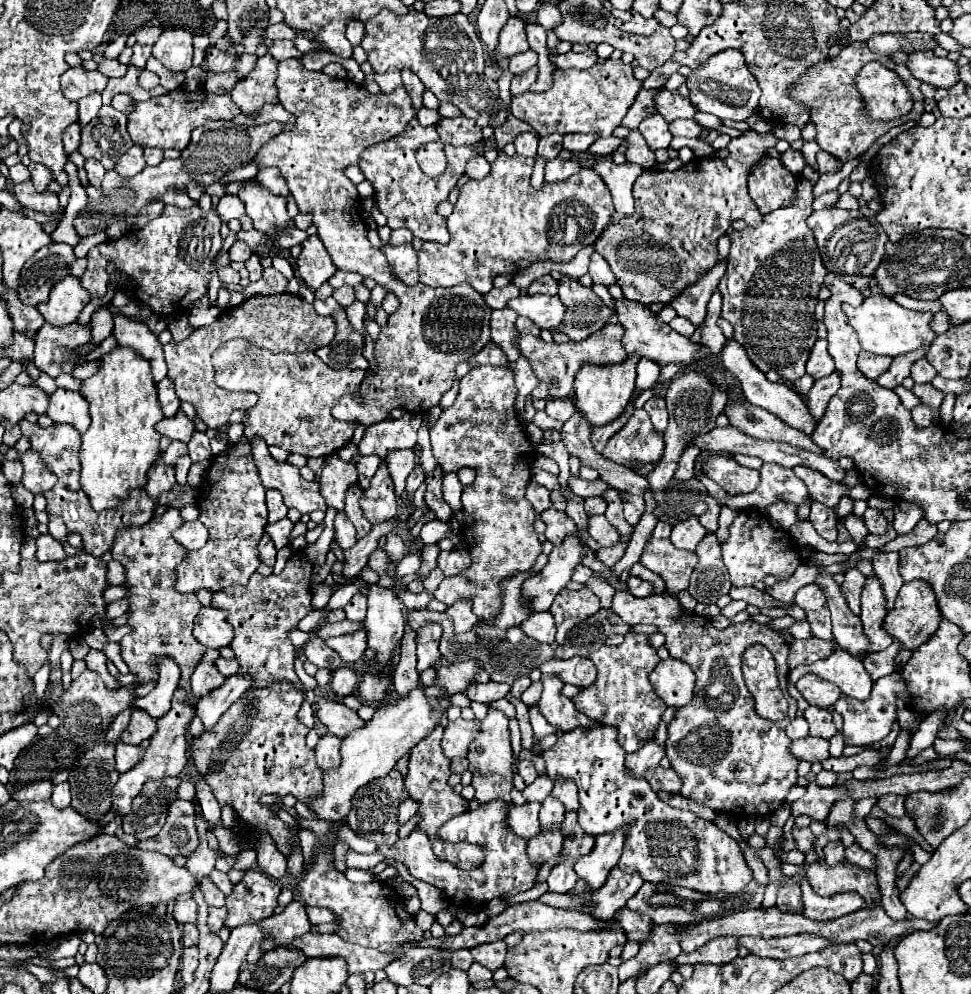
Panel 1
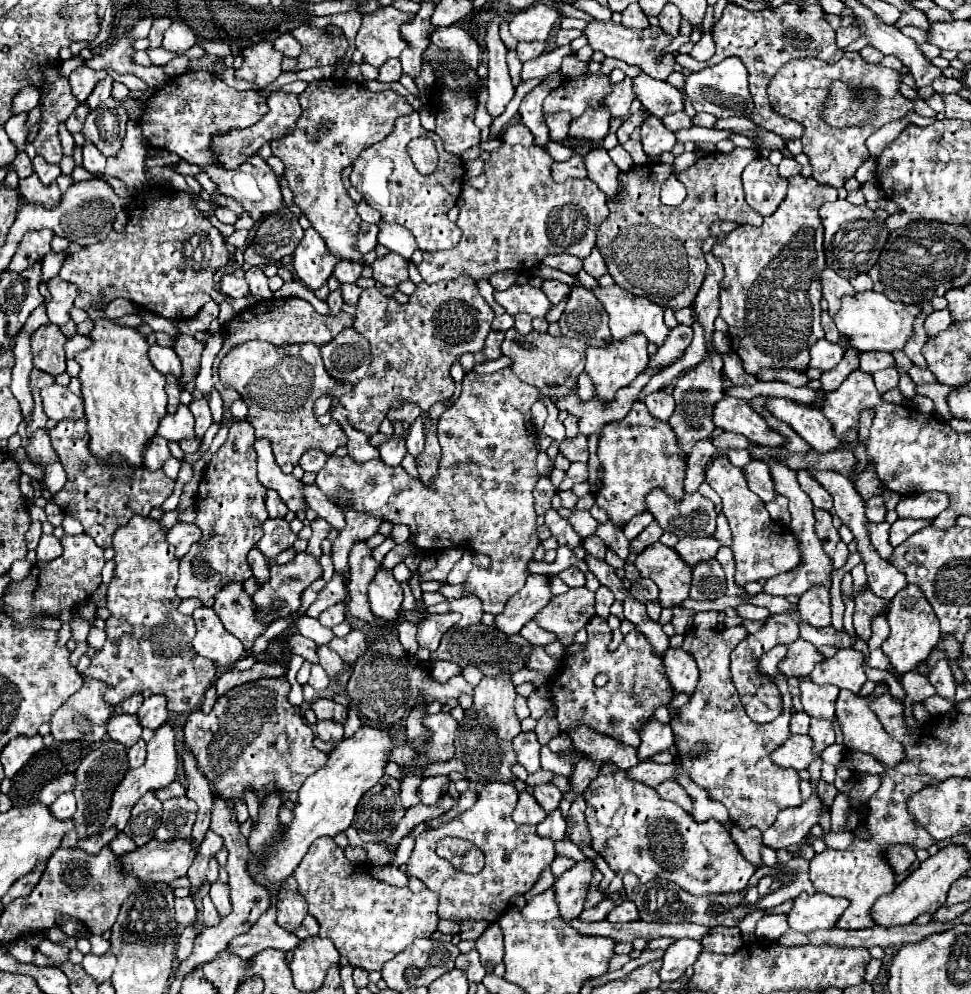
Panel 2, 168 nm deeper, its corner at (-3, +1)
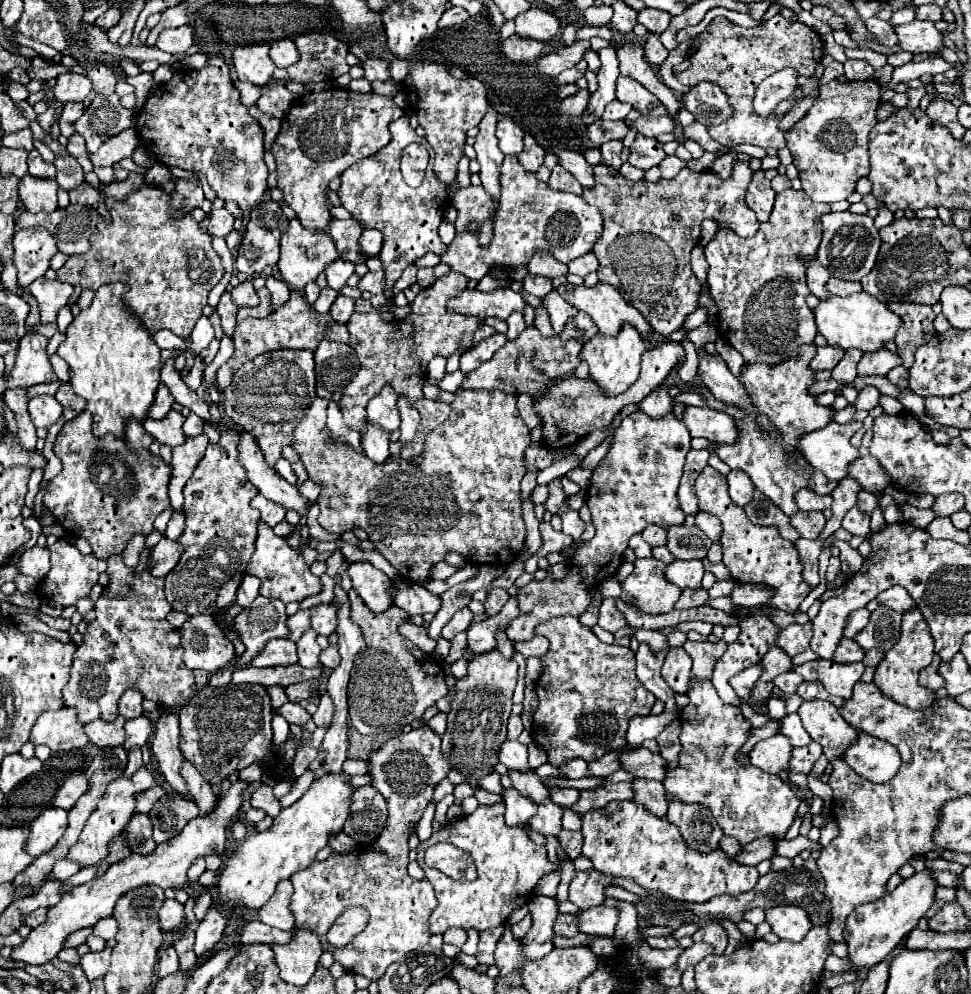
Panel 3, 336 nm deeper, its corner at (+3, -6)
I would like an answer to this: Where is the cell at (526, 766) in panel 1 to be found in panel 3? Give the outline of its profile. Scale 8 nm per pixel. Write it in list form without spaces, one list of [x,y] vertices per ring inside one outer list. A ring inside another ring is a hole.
[[[506,740],[500,748],[500,762],[508,768],[508,770],[518,770],[518,772],[526,772],[532,770],[528,764],[528,748],[524,744],[520,744],[518,740]]]

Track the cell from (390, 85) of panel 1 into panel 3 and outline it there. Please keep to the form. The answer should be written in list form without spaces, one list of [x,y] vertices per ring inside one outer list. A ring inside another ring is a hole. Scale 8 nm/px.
[[[382,58],[368,60],[368,62],[362,64],[362,68],[364,68],[364,78],[370,80],[370,82],[374,82],[374,80],[382,80],[382,82],[392,80],[388,66],[390,66],[390,64],[388,64],[386,60],[382,60]]]

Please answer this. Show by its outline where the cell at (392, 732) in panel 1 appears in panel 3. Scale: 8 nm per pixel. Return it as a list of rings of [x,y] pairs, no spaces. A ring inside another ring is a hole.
[[[346,772],[324,774],[322,778],[316,778],[298,802],[284,808],[274,818],[272,828],[246,836],[240,846],[228,854],[224,860],[224,870],[218,876],[218,902],[238,908],[262,908],[274,894],[274,888],[280,880],[308,868],[314,862],[318,850],[328,844],[328,838],[332,834],[340,834],[350,814],[352,794],[354,786],[350,784],[350,774]]]

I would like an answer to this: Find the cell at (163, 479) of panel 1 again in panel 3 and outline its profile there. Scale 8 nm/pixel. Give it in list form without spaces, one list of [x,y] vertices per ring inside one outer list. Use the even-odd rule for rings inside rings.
[[[130,420],[128,426],[126,426],[126,444],[132,448],[132,450],[140,450],[140,448],[150,448],[152,444],[152,436],[146,434],[142,422],[138,420]]]

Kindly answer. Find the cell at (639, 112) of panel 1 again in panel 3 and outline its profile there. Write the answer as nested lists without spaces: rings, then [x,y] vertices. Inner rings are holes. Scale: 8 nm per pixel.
[[[610,140],[606,144],[600,146],[600,152],[602,152],[602,162],[612,166],[612,168],[620,168],[622,166],[622,160],[620,160],[620,150],[622,150],[622,140]]]

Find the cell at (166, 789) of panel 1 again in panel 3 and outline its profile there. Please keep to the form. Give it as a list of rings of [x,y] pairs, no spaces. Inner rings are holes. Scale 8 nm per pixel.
[[[136,812],[124,828],[124,834],[126,846],[130,846],[132,854],[150,854],[156,848],[156,842],[152,840],[152,826],[148,814]]]

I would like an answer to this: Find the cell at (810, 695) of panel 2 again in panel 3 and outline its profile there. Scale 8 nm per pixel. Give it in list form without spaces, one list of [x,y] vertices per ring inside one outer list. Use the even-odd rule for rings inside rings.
[[[808,700],[798,710],[804,728],[824,748],[828,760],[840,758],[850,742],[856,740],[856,730],[840,716],[838,708],[828,700]]]

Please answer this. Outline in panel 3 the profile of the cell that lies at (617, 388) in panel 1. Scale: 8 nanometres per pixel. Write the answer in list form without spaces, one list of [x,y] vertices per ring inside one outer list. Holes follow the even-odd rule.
[[[626,324],[618,332],[618,336],[598,334],[592,340],[588,340],[582,348],[580,358],[588,362],[590,378],[594,378],[594,382],[598,382],[598,388],[606,390],[606,394],[622,394],[622,390],[626,390],[630,384],[636,382],[636,378],[640,374],[640,358],[646,348],[648,348],[646,342],[640,338],[640,334],[634,330],[634,326]]]

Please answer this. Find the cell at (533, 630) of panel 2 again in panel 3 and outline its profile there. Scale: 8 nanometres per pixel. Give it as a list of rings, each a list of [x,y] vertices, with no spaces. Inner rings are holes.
[[[534,636],[532,640],[528,642],[514,642],[514,648],[524,656],[544,656],[546,650],[548,650],[548,640],[542,638],[542,636]]]

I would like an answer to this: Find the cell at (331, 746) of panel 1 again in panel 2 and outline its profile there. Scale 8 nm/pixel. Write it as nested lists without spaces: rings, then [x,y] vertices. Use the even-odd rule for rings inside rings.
[[[318,721],[316,723],[316,733],[326,743],[338,743],[338,741],[344,739],[344,729],[338,721]]]

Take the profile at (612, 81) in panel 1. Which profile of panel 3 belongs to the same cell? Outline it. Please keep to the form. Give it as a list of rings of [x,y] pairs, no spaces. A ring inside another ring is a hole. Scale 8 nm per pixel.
[[[612,100],[604,110],[604,120],[622,120],[622,118],[626,118],[626,114],[630,110],[632,110],[630,104],[622,104],[618,100]]]

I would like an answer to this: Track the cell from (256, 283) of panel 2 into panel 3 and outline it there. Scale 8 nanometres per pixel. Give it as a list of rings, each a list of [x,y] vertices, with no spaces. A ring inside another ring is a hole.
[[[244,280],[240,282],[236,288],[232,288],[232,300],[238,306],[258,306],[258,294],[252,286],[252,280]]]

